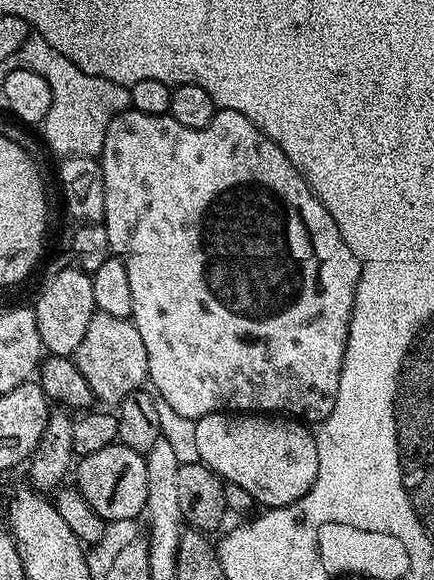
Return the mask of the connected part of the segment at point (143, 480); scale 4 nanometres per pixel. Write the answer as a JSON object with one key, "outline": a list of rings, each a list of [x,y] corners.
{"outline":[[[114,444],[107,448],[102,448],[100,452],[91,452],[84,455],[76,463],[75,466],[75,485],[77,491],[83,496],[83,500],[87,500],[90,510],[94,510],[96,514],[104,518],[106,523],[125,522],[128,518],[133,518],[138,513],[144,511],[147,504],[147,464],[145,463],[145,455],[137,450],[132,450],[120,444]]]}

